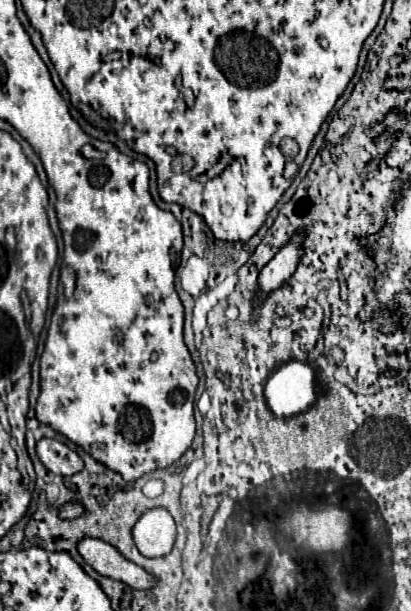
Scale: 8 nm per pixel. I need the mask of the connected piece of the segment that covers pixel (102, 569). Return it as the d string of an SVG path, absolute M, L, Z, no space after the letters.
M86 536L76 544L76 548L80 556L104 576L122 580L134 590L148 590L156 586L156 576L144 572L144 568L140 568L138 564L132 564L126 558L122 558L120 552L110 544L106 544L104 540Z

